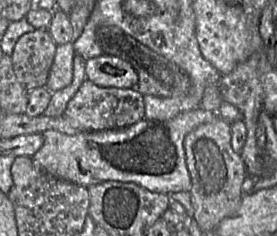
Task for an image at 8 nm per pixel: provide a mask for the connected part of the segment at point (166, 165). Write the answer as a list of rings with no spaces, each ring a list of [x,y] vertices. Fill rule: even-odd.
[[[197,108],[168,120],[143,118],[131,126],[103,131],[80,131],[67,135],[56,130],[42,134],[43,145],[31,157],[33,163],[59,179],[90,187],[105,181],[133,182],[152,192],[173,194],[189,191],[185,137],[202,124],[214,121],[214,112]]]

